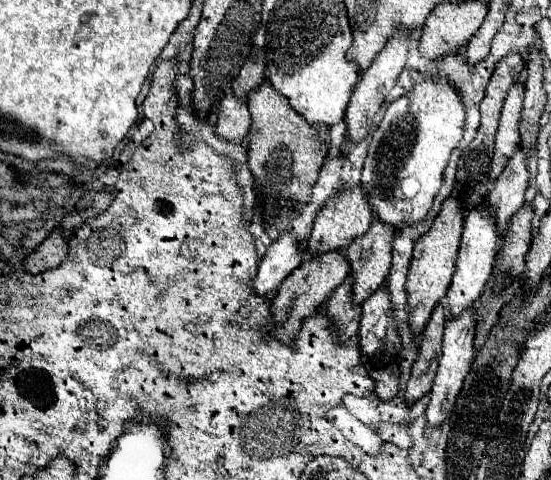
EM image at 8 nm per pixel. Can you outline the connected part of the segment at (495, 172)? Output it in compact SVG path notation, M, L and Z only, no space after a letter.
M518 79L506 99L504 99L504 107L502 107L502 117L500 117L500 127L496 131L496 145L494 145L494 159L492 159L492 171L490 177L496 179L504 165L508 163L508 159L512 157L512 153L516 151L518 143L520 143L520 131L518 131L518 123L520 123L520 113L522 113L522 103L524 103L524 83Z

